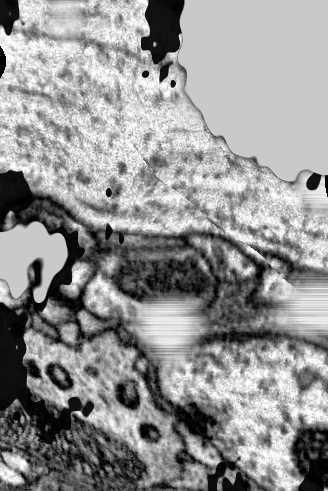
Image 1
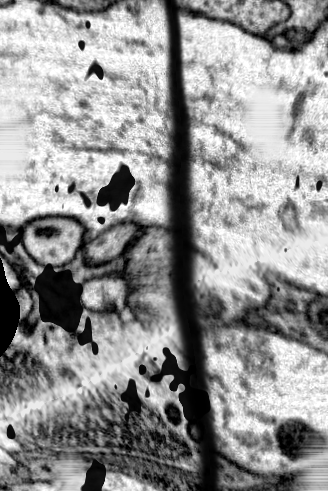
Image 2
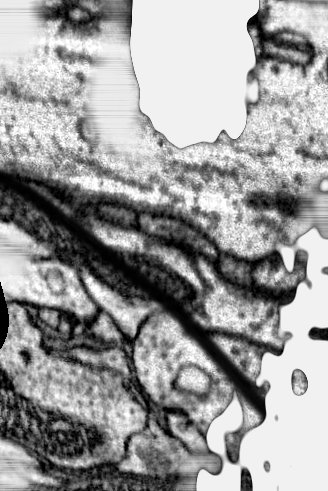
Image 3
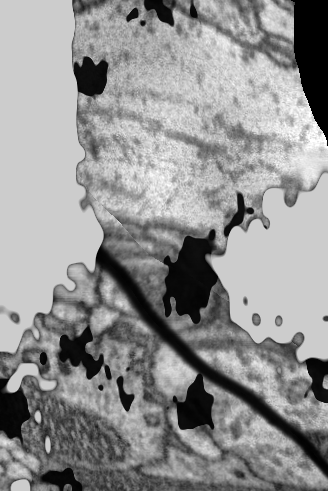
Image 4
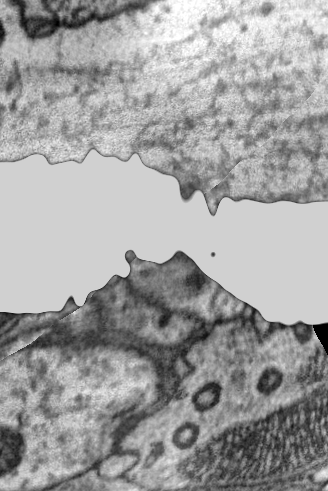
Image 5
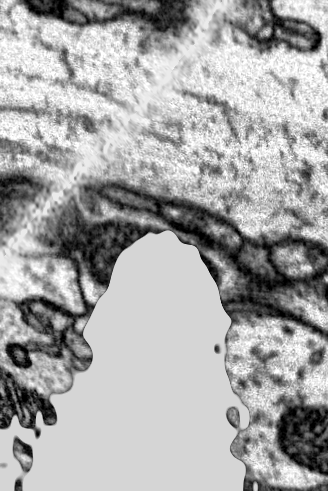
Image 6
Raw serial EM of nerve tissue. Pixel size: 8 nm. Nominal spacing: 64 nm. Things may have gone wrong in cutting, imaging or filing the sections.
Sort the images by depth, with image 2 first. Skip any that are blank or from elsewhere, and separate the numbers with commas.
2, 5, 1, 4, 6, 3

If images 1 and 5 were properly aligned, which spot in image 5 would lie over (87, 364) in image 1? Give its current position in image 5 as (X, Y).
(243, 370)

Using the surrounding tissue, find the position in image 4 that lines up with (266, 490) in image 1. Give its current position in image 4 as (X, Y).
(277, 477)

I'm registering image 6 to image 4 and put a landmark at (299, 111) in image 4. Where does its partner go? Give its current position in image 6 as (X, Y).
(316, 96)

